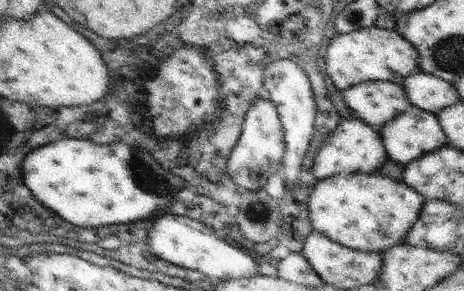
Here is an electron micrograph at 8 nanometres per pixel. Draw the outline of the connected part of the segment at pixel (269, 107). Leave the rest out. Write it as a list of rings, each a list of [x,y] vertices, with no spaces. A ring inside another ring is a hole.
[[[259,98],[251,104],[251,110],[247,110],[239,142],[231,151],[227,161],[227,174],[234,183],[239,184],[240,188],[245,188],[246,191],[263,189],[267,180],[277,172],[285,149],[284,128],[275,104],[271,100]]]

